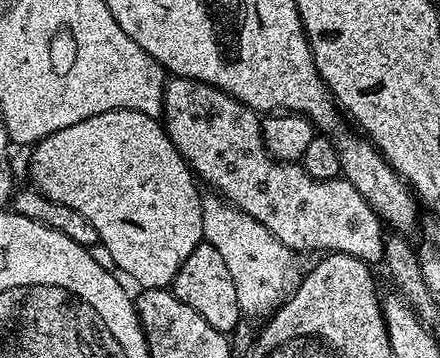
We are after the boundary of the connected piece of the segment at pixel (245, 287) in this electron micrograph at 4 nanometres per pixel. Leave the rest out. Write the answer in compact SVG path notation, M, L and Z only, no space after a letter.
M209 195L203 197L203 241L206 244L217 247L221 259L229 270L229 276L233 278L233 284L237 287L237 303L240 314L264 313L270 314L280 303L287 300L288 296L295 291L295 286L301 280L301 269L295 266L296 254L281 243L257 219L253 219L248 213L242 213L234 205L223 200L222 196Z

